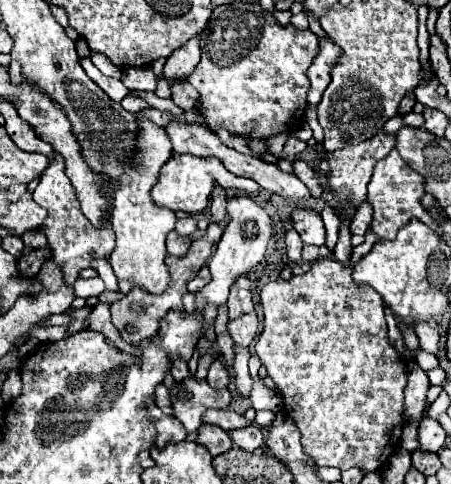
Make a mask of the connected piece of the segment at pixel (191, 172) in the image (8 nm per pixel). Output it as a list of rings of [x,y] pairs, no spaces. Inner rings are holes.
[[[176,154],[172,156],[162,168],[158,182],[152,188],[152,200],[156,206],[164,206],[170,210],[184,210],[184,212],[202,212],[208,206],[208,198],[214,184],[224,184],[224,188],[244,190],[244,192],[258,192],[260,186],[254,180],[230,174],[220,160],[216,158],[198,158],[190,154]]]

